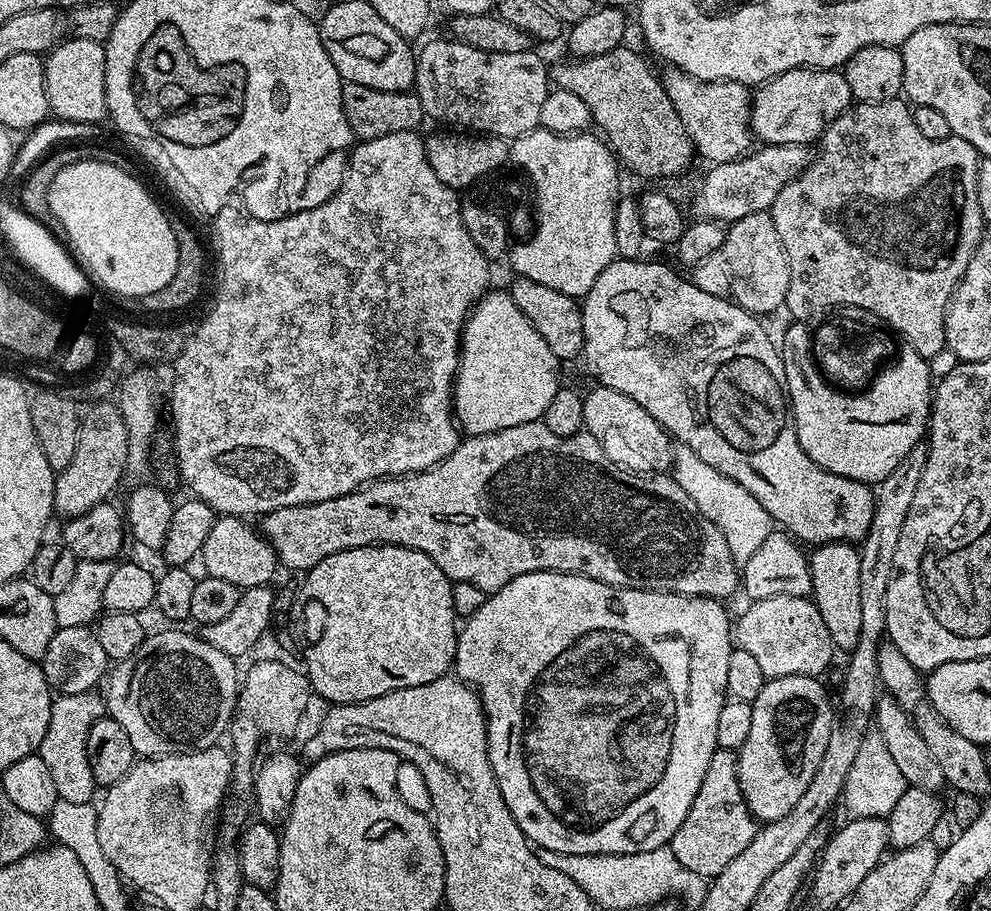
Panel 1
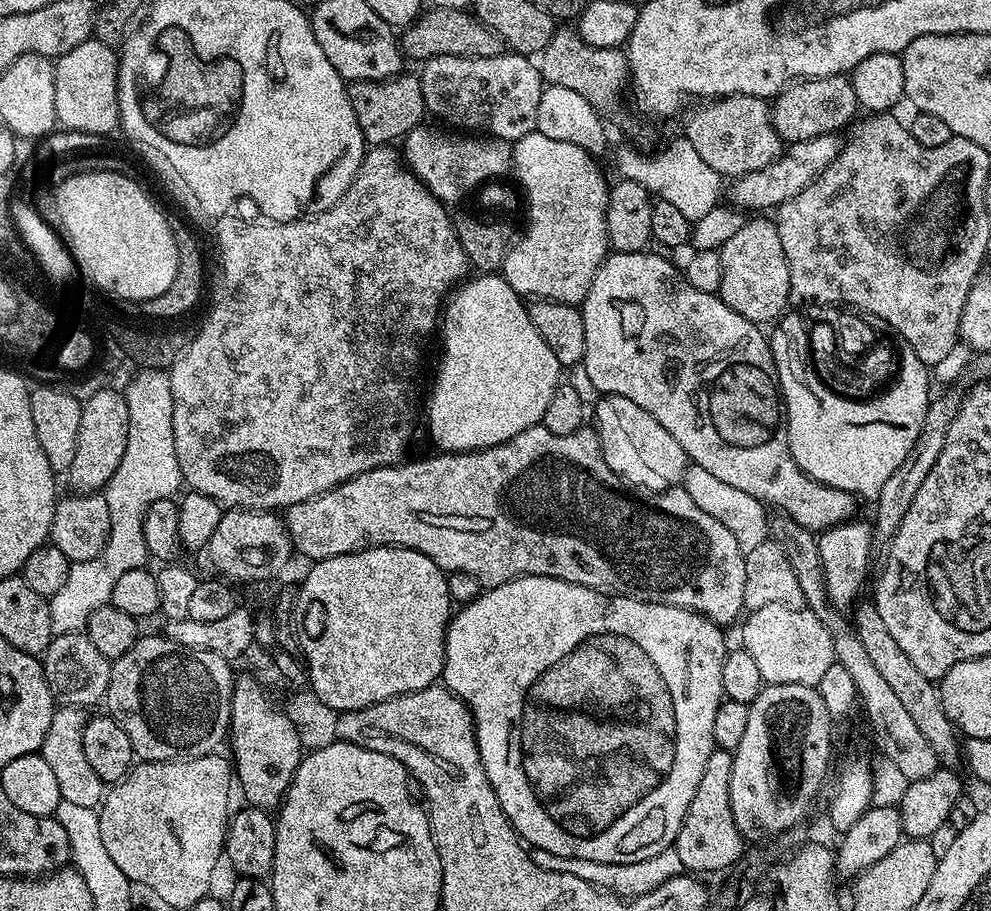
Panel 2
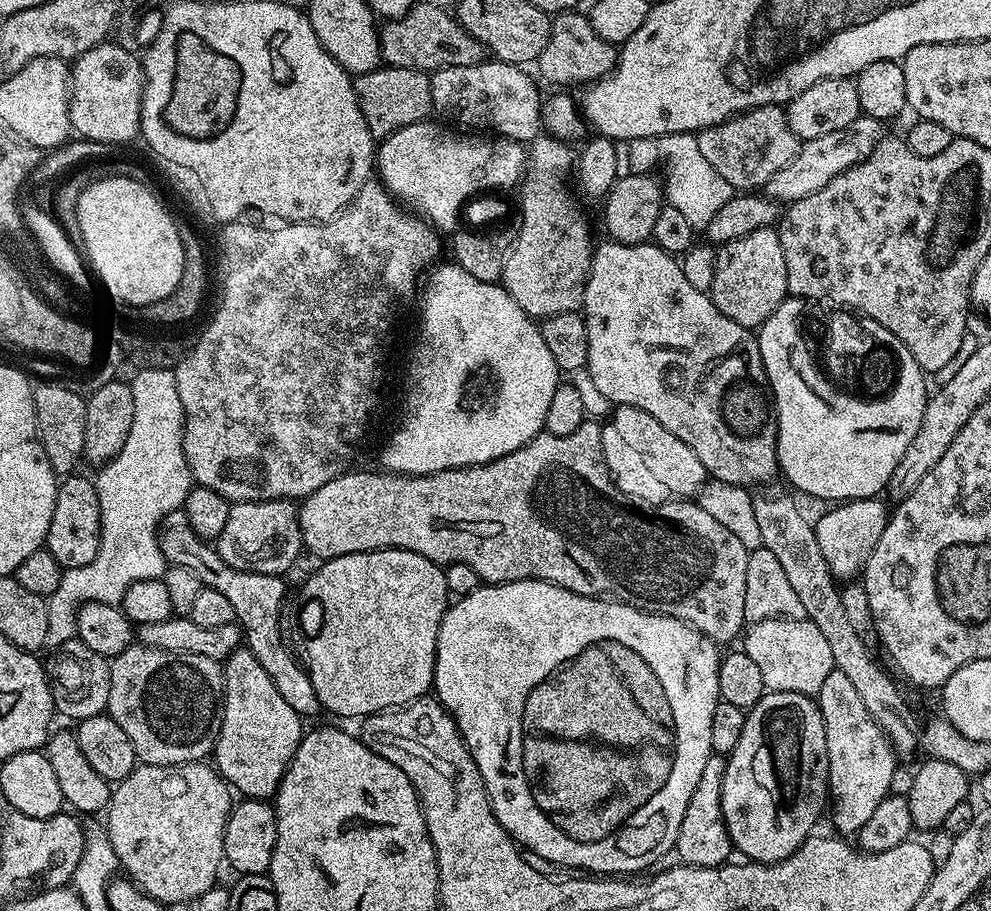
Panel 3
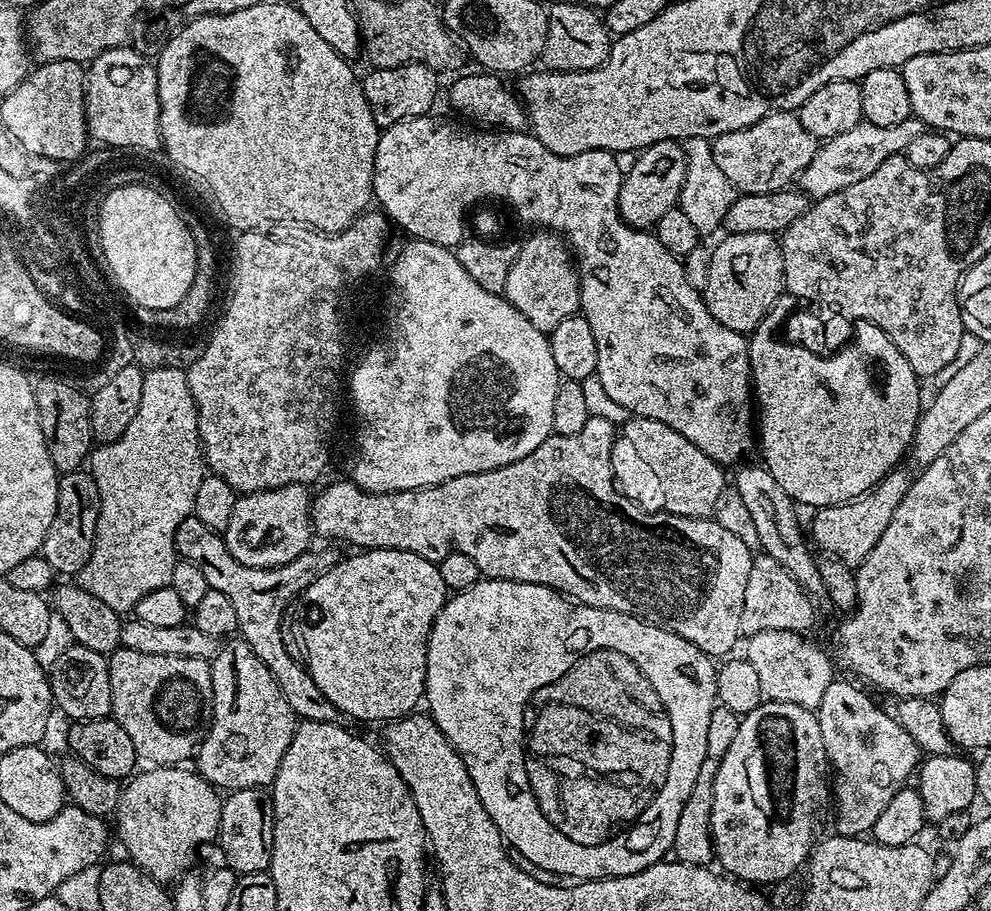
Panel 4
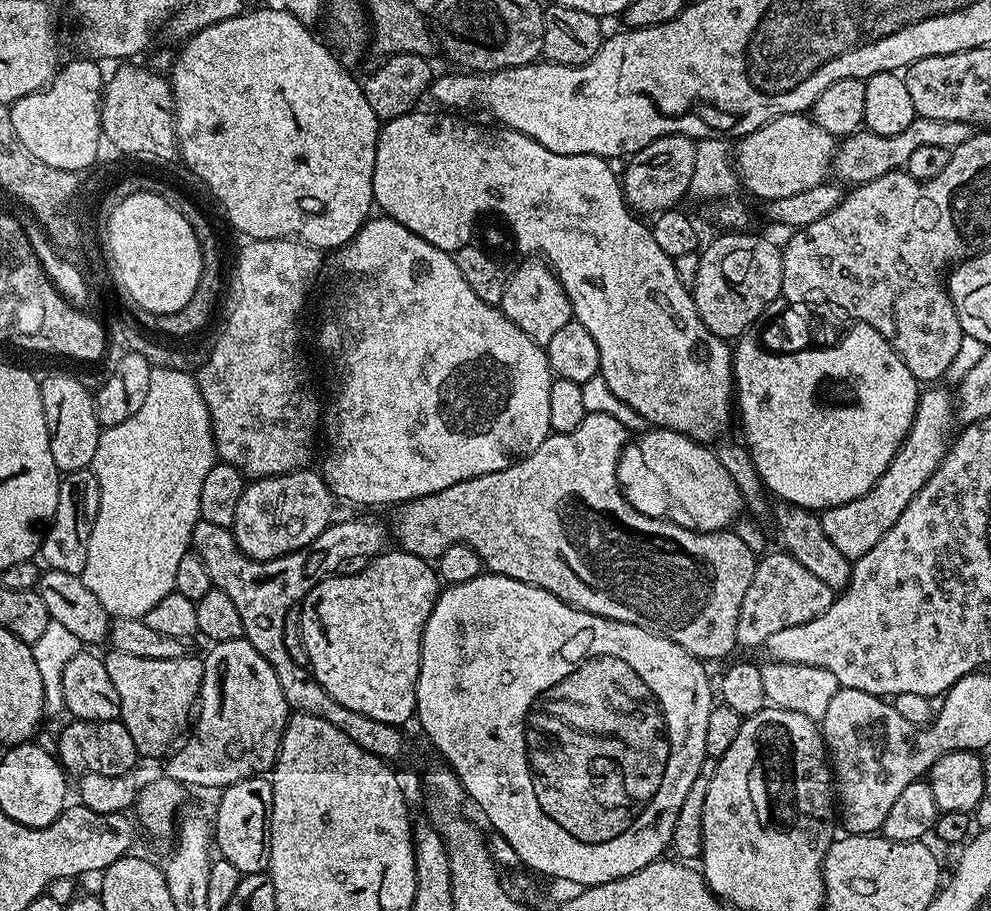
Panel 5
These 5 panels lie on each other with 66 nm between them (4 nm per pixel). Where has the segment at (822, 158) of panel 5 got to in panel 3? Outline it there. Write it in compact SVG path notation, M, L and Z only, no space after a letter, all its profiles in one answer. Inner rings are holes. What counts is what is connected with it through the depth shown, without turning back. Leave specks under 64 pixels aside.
M767 104L749 112L724 120L695 133L698 150L733 190L760 190L782 166L786 166L799 153L802 143L790 130L788 113L781 105Z

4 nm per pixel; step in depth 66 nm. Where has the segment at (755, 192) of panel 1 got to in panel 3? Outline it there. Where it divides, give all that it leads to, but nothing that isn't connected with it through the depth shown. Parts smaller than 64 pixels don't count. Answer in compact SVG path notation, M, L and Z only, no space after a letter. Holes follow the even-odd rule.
M861 114L850 126L842 130L833 130L831 134L822 134L822 138L803 141L799 153L774 178L770 178L764 185L762 192L768 199L787 206L793 200L801 200L814 190L822 190L828 182L838 174L850 170L856 164L860 164L871 152L885 139L885 125L879 120Z

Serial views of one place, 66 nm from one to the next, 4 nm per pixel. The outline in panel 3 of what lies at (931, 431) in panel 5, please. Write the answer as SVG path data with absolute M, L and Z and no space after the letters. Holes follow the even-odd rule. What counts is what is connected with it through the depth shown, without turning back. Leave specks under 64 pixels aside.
M880 498L846 500L829 507L832 509L822 513L820 517L815 517L819 549L837 581L848 582L863 573L874 546L878 546L878 538L882 538L882 530L886 530L888 525L890 508L882 501L884 500Z

